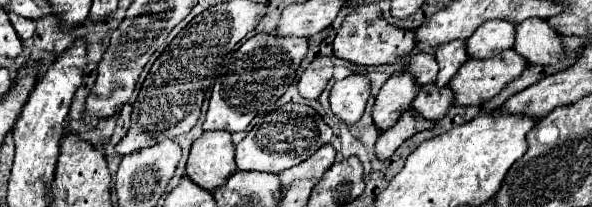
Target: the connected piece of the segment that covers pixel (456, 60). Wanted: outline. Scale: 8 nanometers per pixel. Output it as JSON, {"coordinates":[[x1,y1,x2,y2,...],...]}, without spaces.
{"coordinates":[[451,41,447,45,439,45,435,51,435,59,439,63,439,75,435,85,445,87,449,79,457,73,457,69,469,59,463,41]]}

